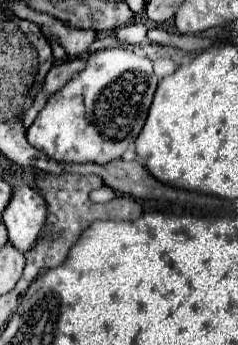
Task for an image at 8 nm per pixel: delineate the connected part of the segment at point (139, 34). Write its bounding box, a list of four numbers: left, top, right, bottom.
[113,21,147,44]

